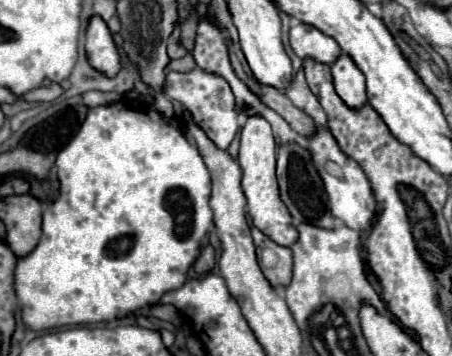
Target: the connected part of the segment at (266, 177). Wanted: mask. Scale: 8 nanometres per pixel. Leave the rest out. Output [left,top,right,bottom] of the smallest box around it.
[239,116,297,246]

